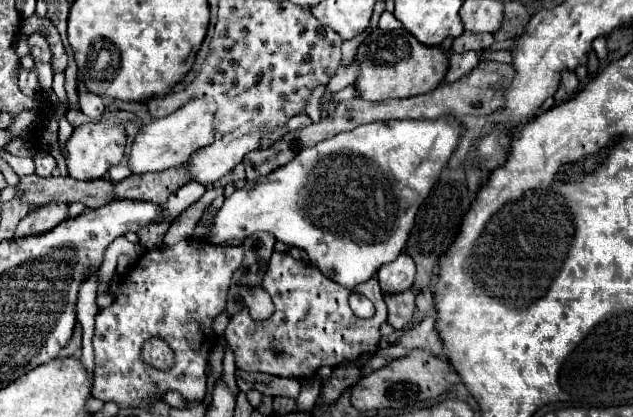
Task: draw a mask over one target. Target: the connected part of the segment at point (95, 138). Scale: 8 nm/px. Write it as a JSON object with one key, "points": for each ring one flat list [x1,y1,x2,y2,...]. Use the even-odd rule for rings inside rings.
{"points":[[92,121,86,125,80,125,72,131,70,139,66,141,66,167,68,167,68,177,78,179,78,181,92,181,100,179,106,175,106,171,112,165,122,163,124,159,124,147,126,147,126,133,124,127,108,127,104,121]]}

